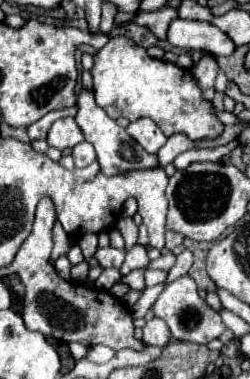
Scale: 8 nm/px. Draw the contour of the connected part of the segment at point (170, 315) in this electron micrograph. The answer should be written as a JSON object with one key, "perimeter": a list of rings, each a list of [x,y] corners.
{"perimeter":[[[182,276],[178,280],[174,280],[172,284],[168,284],[164,288],[164,292],[158,296],[158,300],[154,302],[154,314],[158,318],[162,318],[172,336],[178,340],[186,340],[186,342],[196,342],[196,344],[208,344],[210,340],[218,338],[226,326],[222,322],[222,318],[218,316],[216,310],[212,310],[200,296],[198,296],[198,288],[196,282],[190,276]]]}

